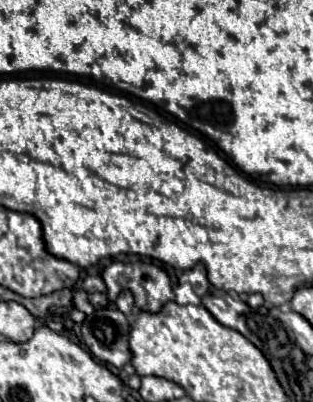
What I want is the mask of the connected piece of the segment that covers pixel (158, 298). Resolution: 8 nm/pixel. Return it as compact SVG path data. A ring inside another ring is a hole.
M112 263L104 269L102 279L106 287L120 285L122 289L130 289L136 297L138 309L144 311L156 313L166 301L174 299L170 277L164 269L152 263Z

